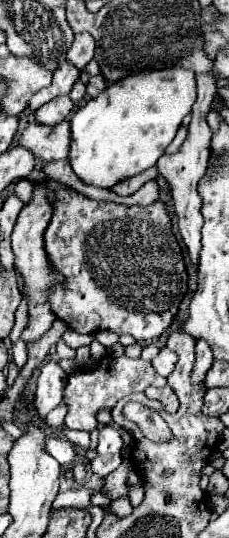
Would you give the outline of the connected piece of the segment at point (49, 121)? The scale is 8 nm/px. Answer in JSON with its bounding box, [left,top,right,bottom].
[36,95,74,125]

